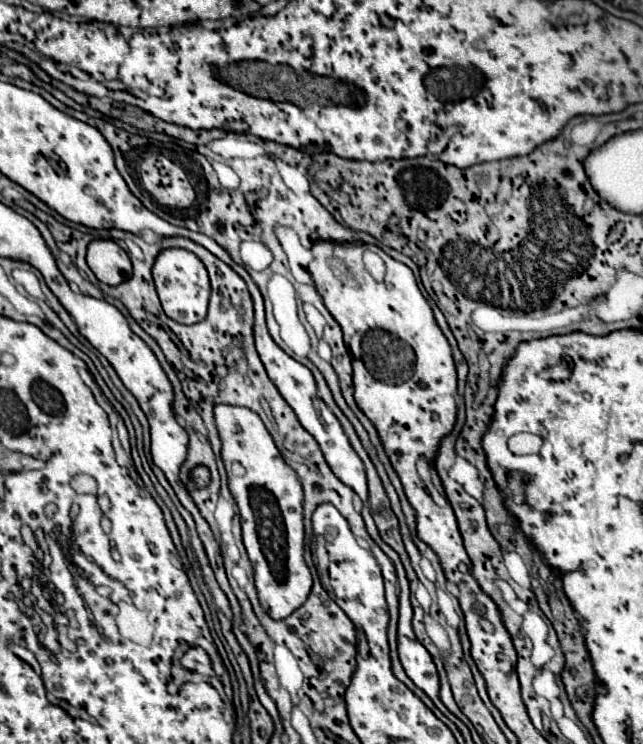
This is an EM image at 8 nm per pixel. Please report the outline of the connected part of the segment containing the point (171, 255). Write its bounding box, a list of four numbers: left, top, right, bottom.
[153,248,211,324]

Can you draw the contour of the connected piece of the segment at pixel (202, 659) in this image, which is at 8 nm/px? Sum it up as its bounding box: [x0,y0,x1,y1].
[180,647,215,676]

